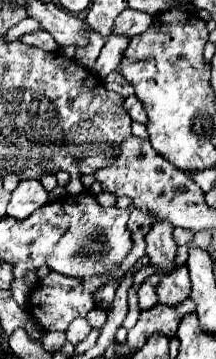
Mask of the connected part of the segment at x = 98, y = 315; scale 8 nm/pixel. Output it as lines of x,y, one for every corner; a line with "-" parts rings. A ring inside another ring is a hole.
95,308
87,314
86,319
92,328
102,328
107,320
107,312
103,309

